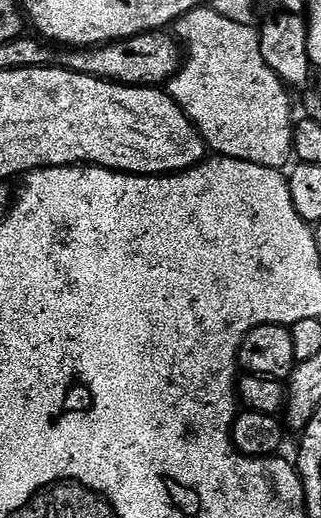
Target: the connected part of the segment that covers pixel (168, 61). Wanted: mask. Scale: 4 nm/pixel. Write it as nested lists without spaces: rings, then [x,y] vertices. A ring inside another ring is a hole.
[[[167,33],[135,35],[131,39],[121,39],[118,43],[109,43],[90,49],[64,50],[63,56],[57,59],[57,63],[67,71],[76,71],[82,75],[95,75],[98,79],[109,79],[113,83],[125,83],[129,87],[159,87],[170,81],[181,66],[181,47],[178,42],[176,43],[167,36]]]

